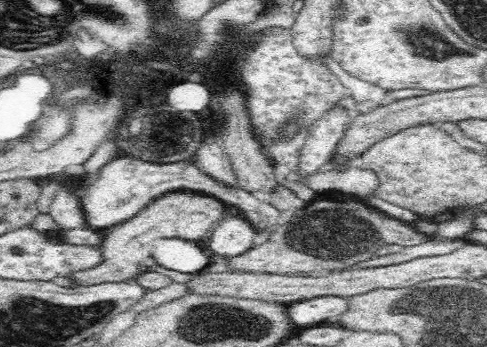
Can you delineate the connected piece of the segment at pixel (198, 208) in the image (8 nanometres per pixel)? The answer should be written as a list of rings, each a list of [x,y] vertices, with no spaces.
[[[168,192],[152,200],[146,208],[122,224],[106,228],[100,244],[99,261],[91,267],[71,270],[66,278],[72,282],[72,288],[84,288],[104,283],[124,282],[135,278],[147,270],[152,262],[153,243],[156,240],[177,238],[184,242],[199,242],[201,236],[212,230],[213,226],[226,217],[233,209],[230,204],[200,192]]]

